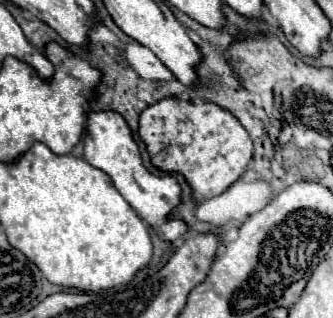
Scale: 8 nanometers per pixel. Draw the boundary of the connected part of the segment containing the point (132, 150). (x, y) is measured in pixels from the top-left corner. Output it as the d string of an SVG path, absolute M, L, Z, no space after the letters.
M113 110L89 112L85 126L87 126L87 134L83 140L83 158L91 166L95 166L111 176L117 190L129 202L129 206L135 210L135 214L143 222L147 222L159 234L161 240L167 240L173 244L179 238L183 238L189 232L189 224L185 220L171 218L171 212L181 204L183 190L175 176L169 176L169 174L157 176L157 174L149 172L149 168L143 164L139 144L135 142L133 132L131 132L129 124L125 122L125 118Z

